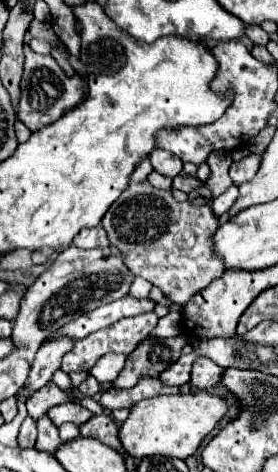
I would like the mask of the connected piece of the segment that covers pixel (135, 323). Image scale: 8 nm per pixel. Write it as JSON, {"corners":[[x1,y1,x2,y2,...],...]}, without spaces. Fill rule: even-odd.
{"corners":[[147,312,143,316,123,318,121,322,115,322,111,326,107,326,105,330,97,330,97,332,89,334,87,338,77,341,73,349,63,356,61,370,67,372,67,374,69,372,89,372,95,366,95,362,109,352,119,352,119,354,129,356,137,348,137,344,143,342,151,334,151,330,157,326,157,320,159,318,155,316,155,312]]}

